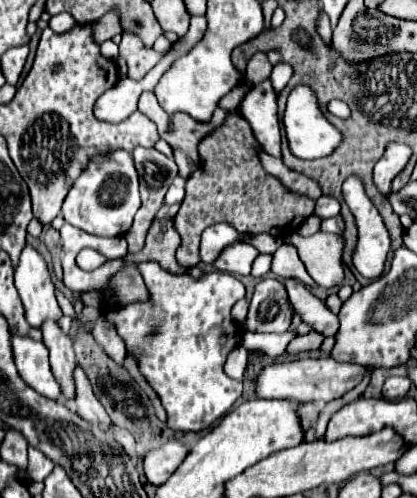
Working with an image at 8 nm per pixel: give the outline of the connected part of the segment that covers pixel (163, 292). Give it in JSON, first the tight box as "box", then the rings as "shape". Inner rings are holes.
{"box":[106,261,244,431],"shape":[[[154,261],[140,263],[140,271],[150,294],[150,301],[134,303],[120,309],[116,309],[116,305],[110,305],[106,307],[106,317],[116,325],[118,335],[126,343],[126,349],[136,355],[140,371],[160,395],[164,409],[168,411],[168,427],[180,431],[208,429],[216,419],[226,415],[236,399],[242,395],[242,383],[230,379],[222,367],[226,355],[234,347],[238,347],[242,339],[242,329],[230,317],[230,309],[244,297],[244,285],[234,275],[224,271],[210,271],[200,279],[194,279],[192,275],[172,275]]]}

